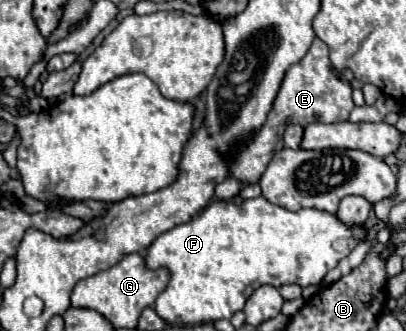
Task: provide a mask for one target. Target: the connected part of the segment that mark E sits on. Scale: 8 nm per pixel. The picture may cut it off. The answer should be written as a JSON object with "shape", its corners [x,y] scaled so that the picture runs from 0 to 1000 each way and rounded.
{"shape":[[[776,115],[761,157],[746,169],[746,181],[736,181],[732,193],[722,193],[702,236],[697,254],[687,266],[687,284],[672,302],[672,326],[658,344],[653,375],[638,393],[623,393],[608,417],[608,429],[589,429],[574,435],[559,465],[559,508],[564,526],[589,544],[589,550],[608,550],[608,556],[633,556],[638,538],[648,532],[667,471],[677,459],[687,459],[697,447],[697,399],[712,375],[771,375],[771,369],[850,369],[860,356],[860,338],[869,326],[869,302],[865,302],[865,254],[845,236],[830,230],[830,218],[820,211],[815,187],[810,187],[810,145],[796,121]]]}

